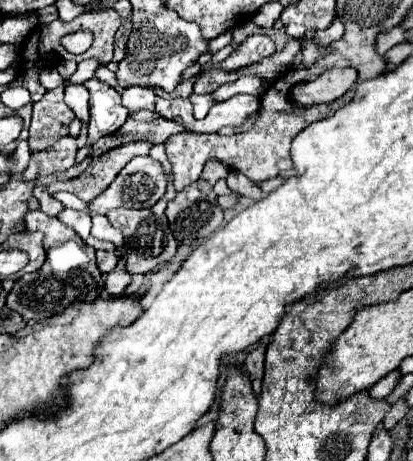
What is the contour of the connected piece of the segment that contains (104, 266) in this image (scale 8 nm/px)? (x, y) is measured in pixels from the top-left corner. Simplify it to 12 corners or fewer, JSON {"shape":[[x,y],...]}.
{"shape":[[97,251],[101,273],[115,269],[119,257],[111,251]]}

